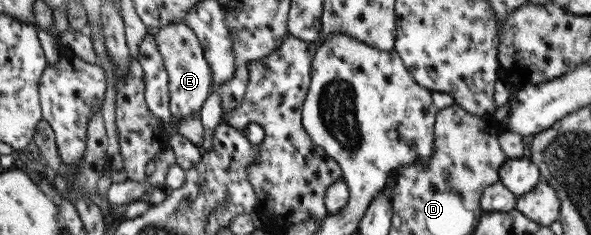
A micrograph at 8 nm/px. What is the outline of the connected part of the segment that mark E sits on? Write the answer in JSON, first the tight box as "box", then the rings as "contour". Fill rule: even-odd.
{"box":[149,23,211,120],"contour":[[[172,23],[165,27],[149,29],[163,60],[168,75],[169,111],[178,120],[200,110],[202,101],[209,95],[211,74],[195,34],[184,23]]]}

